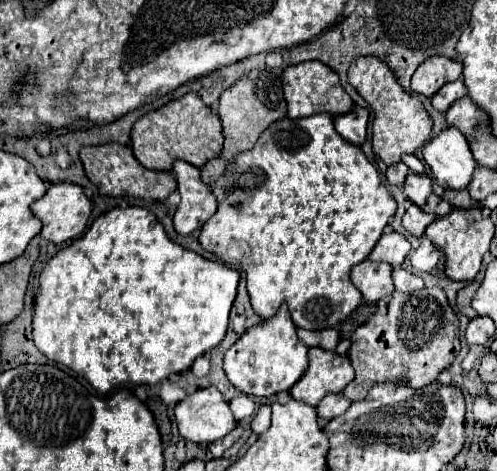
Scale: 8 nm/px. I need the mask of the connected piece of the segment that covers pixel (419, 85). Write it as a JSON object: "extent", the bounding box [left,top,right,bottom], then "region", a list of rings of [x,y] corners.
{"extent":[412,56,462,98],"region":[[[432,56],[412,74],[412,90],[432,98],[438,88],[462,76],[462,62],[444,56]]]}

